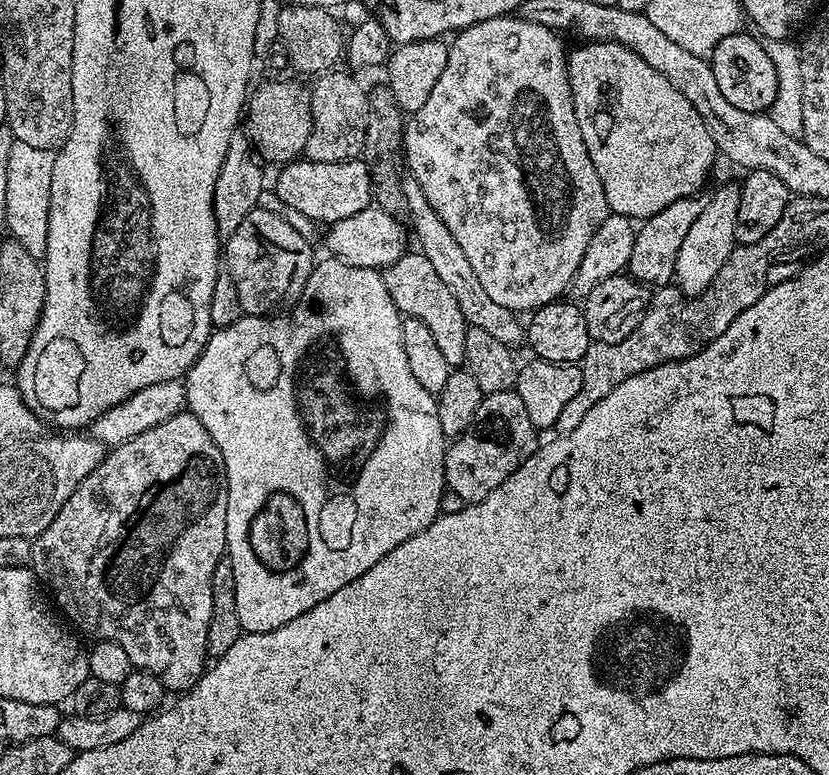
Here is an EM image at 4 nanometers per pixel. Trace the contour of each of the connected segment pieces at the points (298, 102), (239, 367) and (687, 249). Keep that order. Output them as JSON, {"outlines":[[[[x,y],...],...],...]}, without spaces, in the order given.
{"outlines":[[[[268,80],[265,84],[258,84],[251,89],[246,101],[246,128],[248,124],[248,132],[252,135],[250,140],[259,159],[264,162],[269,160],[270,163],[276,164],[275,166],[283,166],[297,159],[303,153],[306,138],[310,138],[310,130],[312,129],[312,111],[308,101],[310,92],[307,87],[291,84],[288,80]]],[[[335,258],[327,259],[322,261],[321,264],[319,261],[313,267],[300,300],[297,304],[292,305],[287,314],[277,314],[275,316],[243,315],[238,322],[234,322],[225,328],[215,329],[211,338],[206,342],[202,354],[192,363],[192,368],[182,380],[186,390],[186,398],[188,399],[187,411],[193,412],[202,422],[202,426],[206,426],[210,438],[214,438],[214,442],[222,454],[224,473],[228,479],[228,501],[226,502],[226,542],[228,546],[226,556],[234,566],[234,594],[238,602],[238,622],[244,632],[278,630],[278,626],[286,626],[286,622],[294,622],[294,618],[298,618],[298,614],[306,614],[306,610],[310,610],[310,606],[318,606],[318,602],[322,602],[322,598],[330,598],[330,594],[334,594],[334,590],[342,590],[342,586],[346,586],[346,582],[354,582],[354,578],[366,574],[366,570],[370,570],[370,566],[374,566],[374,562],[386,558],[386,554],[390,554],[390,550],[394,550],[394,546],[402,546],[402,542],[406,542],[406,538],[414,538],[414,534],[426,530],[430,526],[430,522],[436,520],[436,517],[440,515],[442,494],[446,491],[444,482],[446,437],[442,430],[442,422],[438,422],[436,396],[430,390],[425,390],[419,384],[418,378],[414,378],[414,374],[410,371],[410,362],[406,359],[406,349],[402,346],[402,313],[394,306],[394,302],[386,290],[383,275],[375,268],[359,268],[358,266],[344,264],[341,260]]],[[[736,182],[722,185],[712,197],[704,200],[704,209],[702,214],[698,214],[698,222],[690,225],[690,231],[686,233],[686,239],[678,250],[674,284],[685,296],[701,296],[712,285],[722,266],[726,266],[726,258],[730,258],[738,246],[734,226],[738,222],[739,201],[740,184]]]]}

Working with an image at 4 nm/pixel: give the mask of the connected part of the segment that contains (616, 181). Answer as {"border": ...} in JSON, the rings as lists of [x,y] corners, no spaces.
{"border":[[[584,42],[579,46],[581,48],[576,48],[573,52],[571,49],[567,53],[570,94],[574,102],[574,114],[578,118],[578,130],[582,130],[582,142],[586,142],[586,154],[590,154],[590,162],[594,162],[594,170],[598,170],[598,178],[606,194],[609,213],[626,216],[633,222],[643,222],[658,214],[658,210],[666,210],[670,202],[678,202],[687,196],[697,195],[701,191],[699,188],[708,180],[708,171],[711,170],[712,163],[718,160],[716,143],[710,130],[706,130],[706,122],[702,122],[698,110],[694,110],[694,106],[690,106],[690,102],[686,102],[686,98],[682,98],[682,94],[678,94],[678,90],[674,90],[674,86],[670,86],[670,82],[666,82],[666,78],[658,74],[658,70],[654,70],[654,66],[646,66],[646,62],[642,62],[642,58],[626,46],[614,42],[601,44]]]}

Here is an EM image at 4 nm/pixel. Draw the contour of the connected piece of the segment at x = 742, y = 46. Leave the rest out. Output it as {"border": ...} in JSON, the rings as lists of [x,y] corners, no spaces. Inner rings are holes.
{"border":[[[741,30],[730,34],[714,46],[710,57],[714,82],[718,82],[718,90],[722,90],[730,106],[738,106],[738,110],[747,112],[767,113],[778,94],[778,76],[763,43],[755,35],[747,36],[746,32]]]}

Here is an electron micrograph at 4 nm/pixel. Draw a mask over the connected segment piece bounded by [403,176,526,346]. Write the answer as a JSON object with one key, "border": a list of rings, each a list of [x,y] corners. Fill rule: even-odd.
{"border":[[[411,176],[405,177],[403,193],[406,197],[408,220],[416,231],[417,242],[420,243],[417,244],[418,251],[429,260],[434,266],[434,271],[442,277],[442,283],[453,292],[469,328],[487,330],[493,338],[498,338],[498,342],[509,346],[523,345],[526,340],[526,328],[521,317],[517,313],[509,312],[506,306],[498,306],[498,302],[494,302],[494,298],[486,294],[482,282],[478,282],[477,276],[474,275],[462,246],[454,242],[454,234],[450,234],[450,230],[446,230],[446,222],[438,218],[438,210],[434,210],[434,206],[426,202],[426,194],[422,194],[422,186],[418,186],[418,182]]]}

